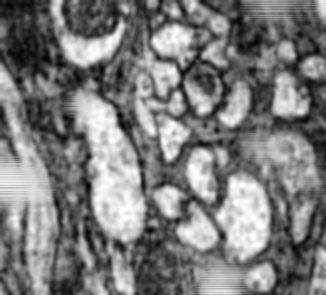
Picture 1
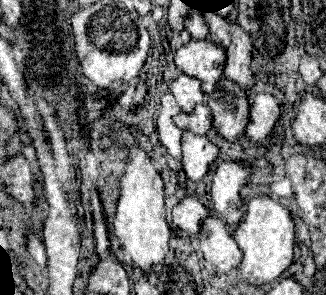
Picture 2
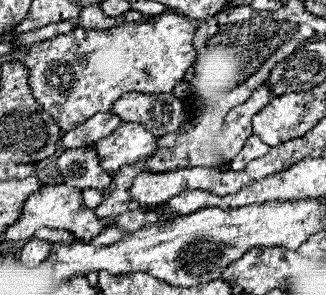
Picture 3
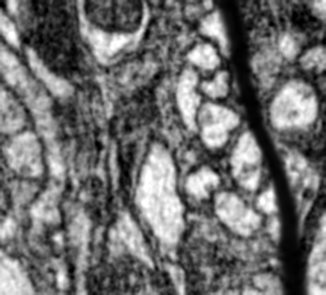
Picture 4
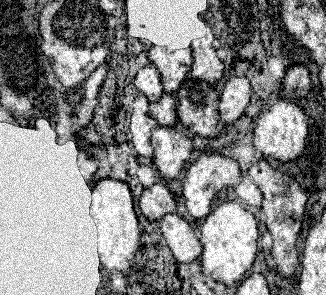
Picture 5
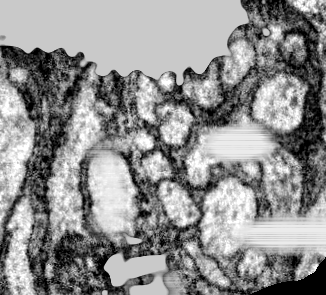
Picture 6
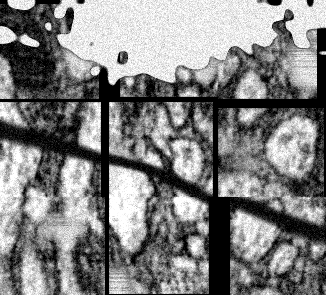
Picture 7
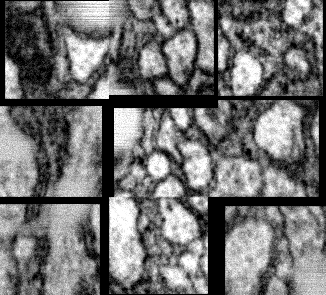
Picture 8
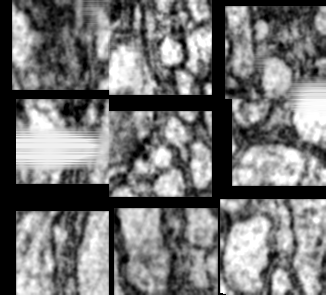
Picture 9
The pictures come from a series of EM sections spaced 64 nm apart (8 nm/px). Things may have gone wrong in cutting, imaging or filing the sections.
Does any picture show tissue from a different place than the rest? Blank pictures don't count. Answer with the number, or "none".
3

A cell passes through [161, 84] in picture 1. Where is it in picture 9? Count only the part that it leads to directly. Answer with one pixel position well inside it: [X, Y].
[172, 53]

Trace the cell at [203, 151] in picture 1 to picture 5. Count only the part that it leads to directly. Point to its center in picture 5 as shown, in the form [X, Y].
[209, 174]

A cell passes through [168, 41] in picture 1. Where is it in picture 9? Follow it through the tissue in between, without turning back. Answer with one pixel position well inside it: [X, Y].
[202, 45]

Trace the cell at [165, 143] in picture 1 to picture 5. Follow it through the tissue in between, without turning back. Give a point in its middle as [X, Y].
[173, 150]

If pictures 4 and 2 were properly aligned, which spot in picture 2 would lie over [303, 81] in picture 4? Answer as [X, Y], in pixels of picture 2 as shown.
[324, 107]

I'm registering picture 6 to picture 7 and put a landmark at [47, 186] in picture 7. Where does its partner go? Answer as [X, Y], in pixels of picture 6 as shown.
[34, 199]

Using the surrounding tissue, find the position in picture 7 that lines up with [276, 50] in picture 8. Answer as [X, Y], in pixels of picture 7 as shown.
[283, 68]

